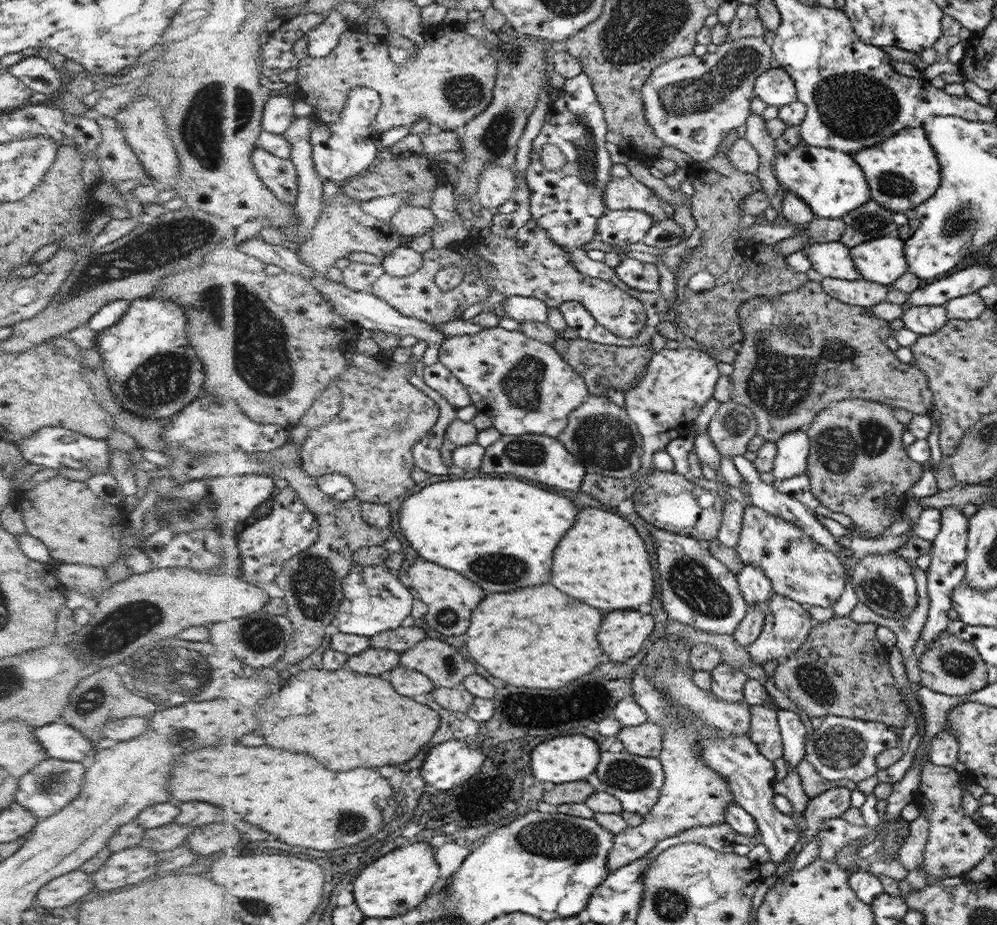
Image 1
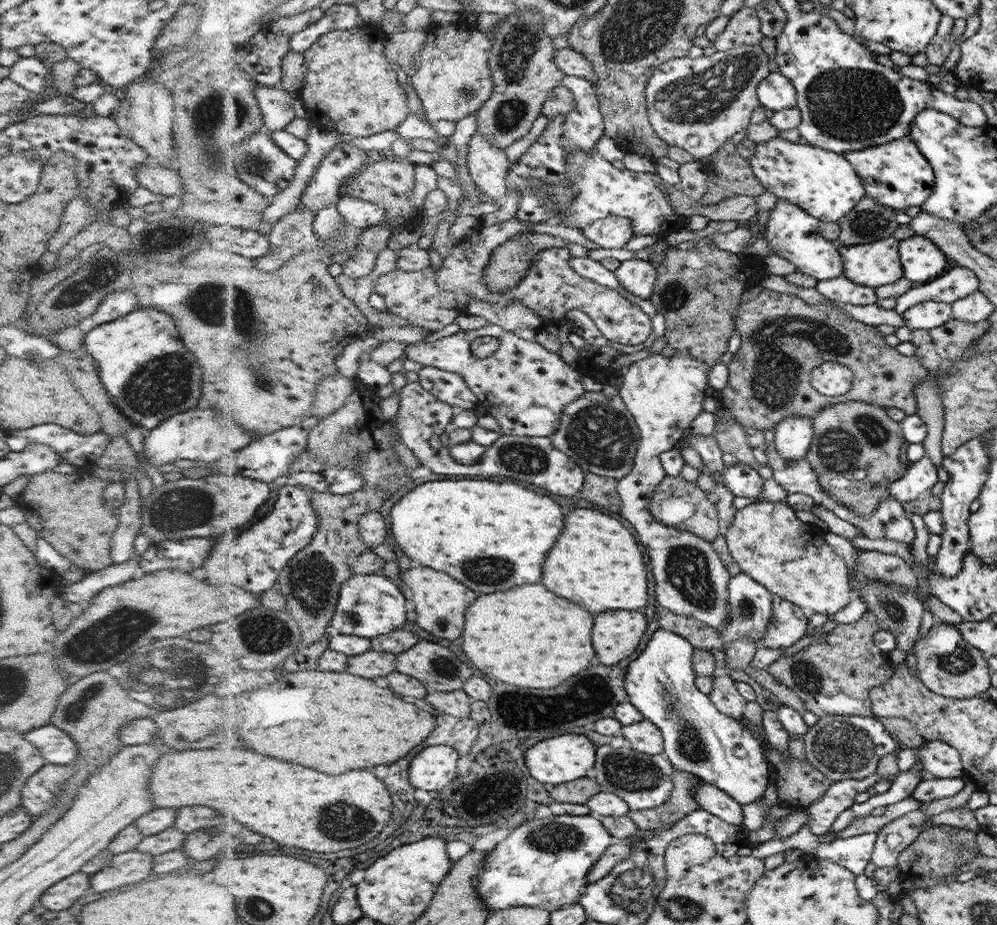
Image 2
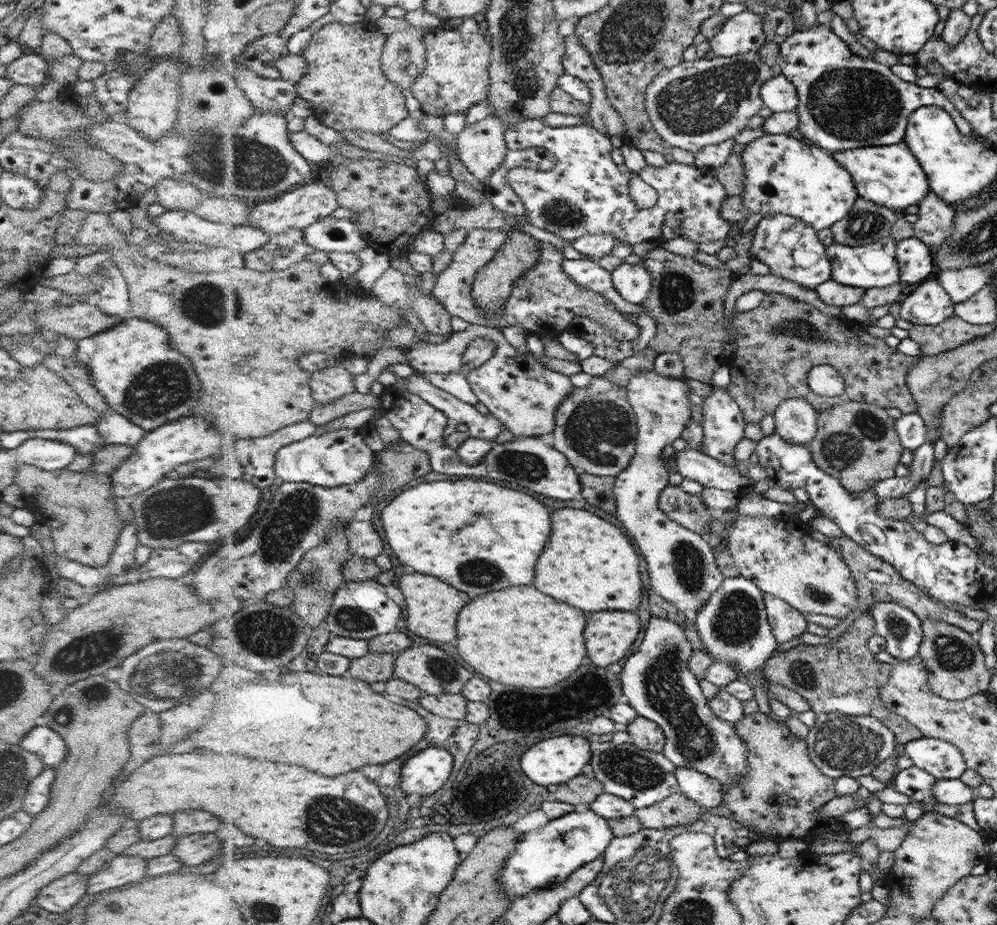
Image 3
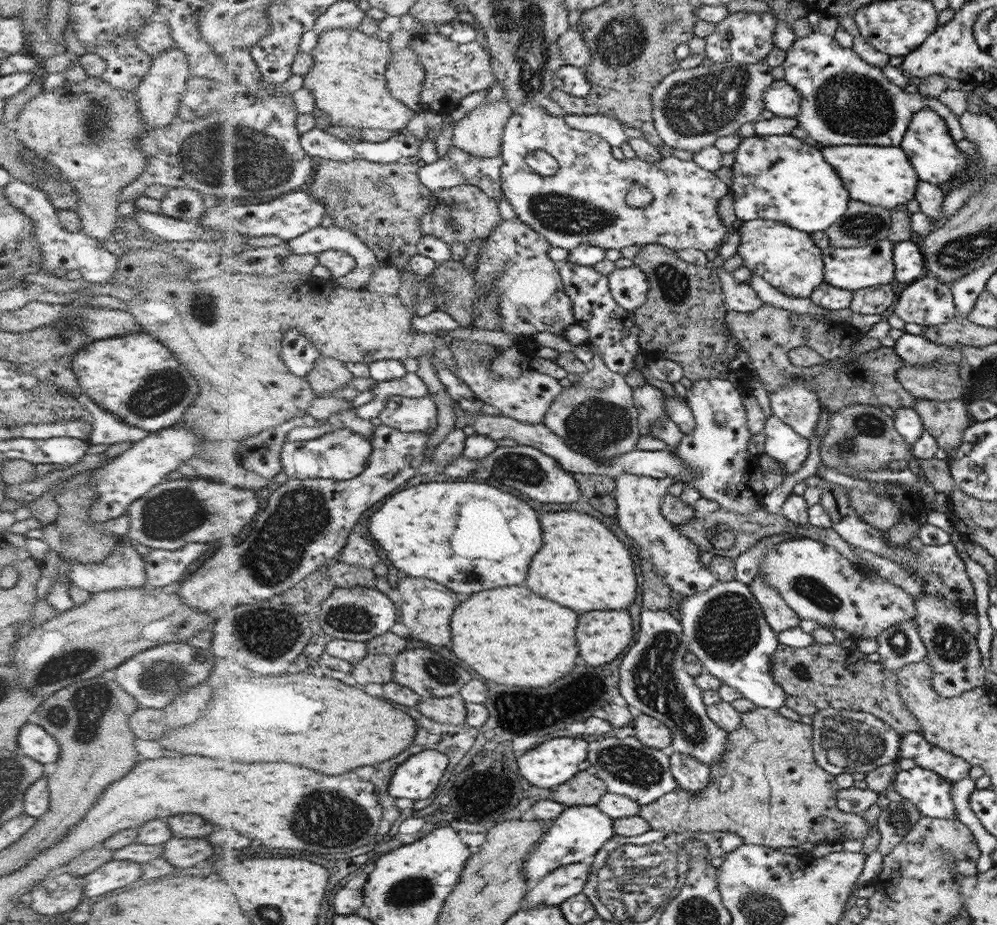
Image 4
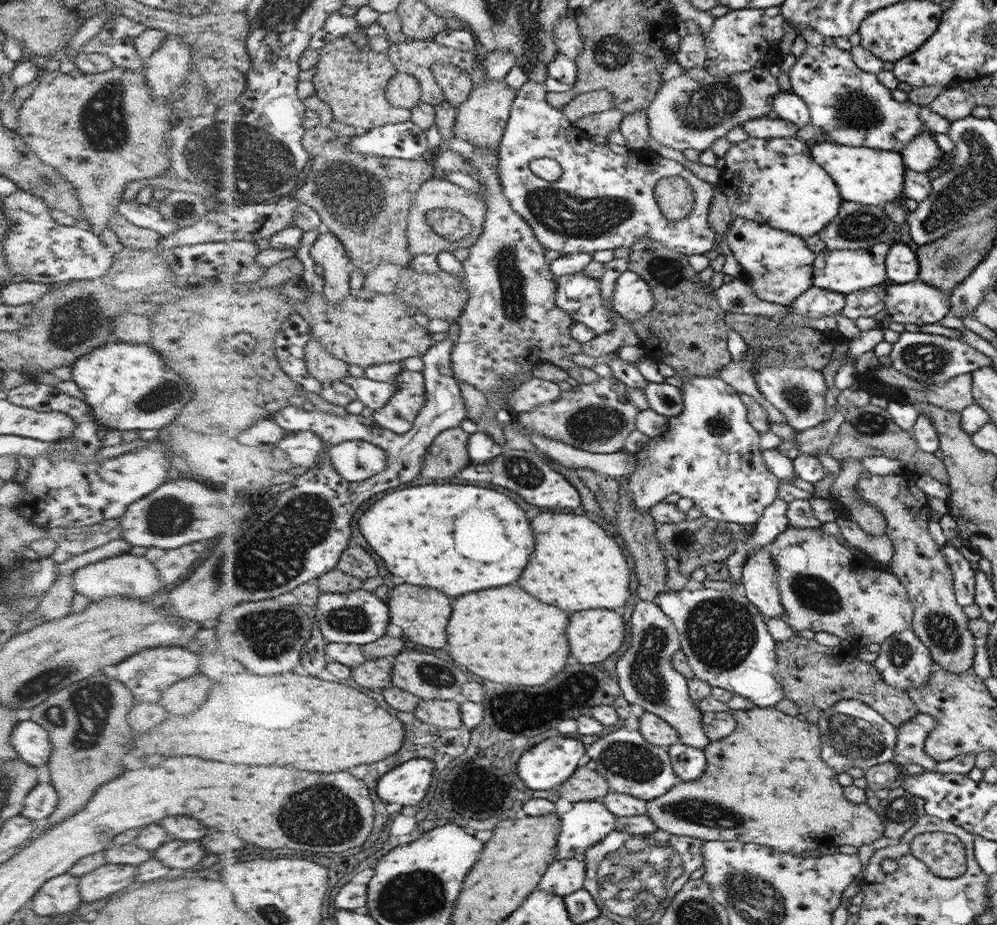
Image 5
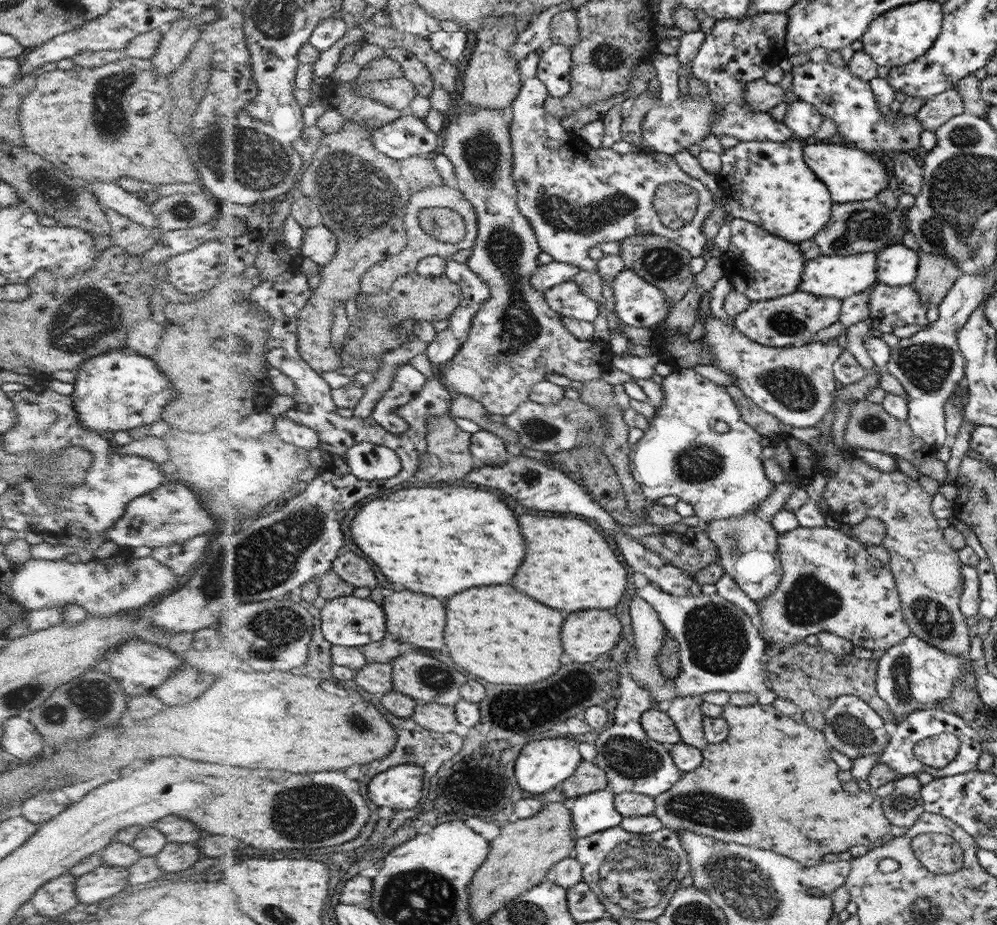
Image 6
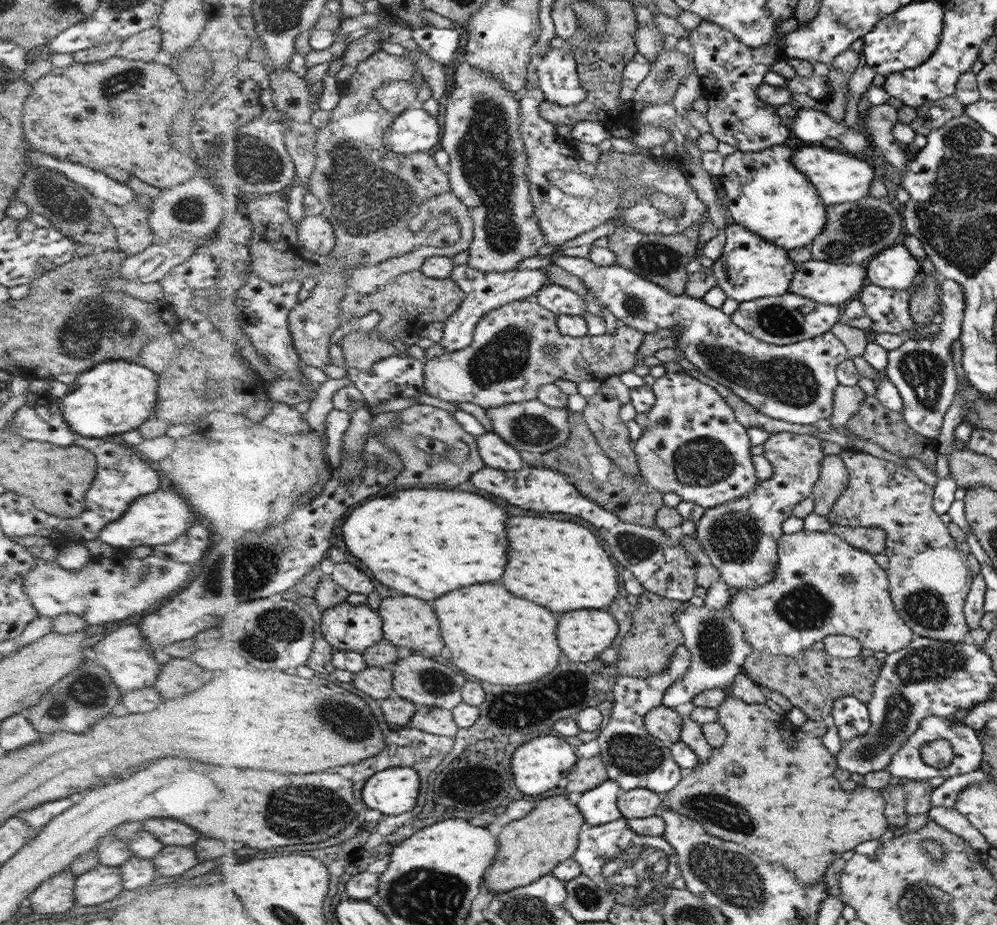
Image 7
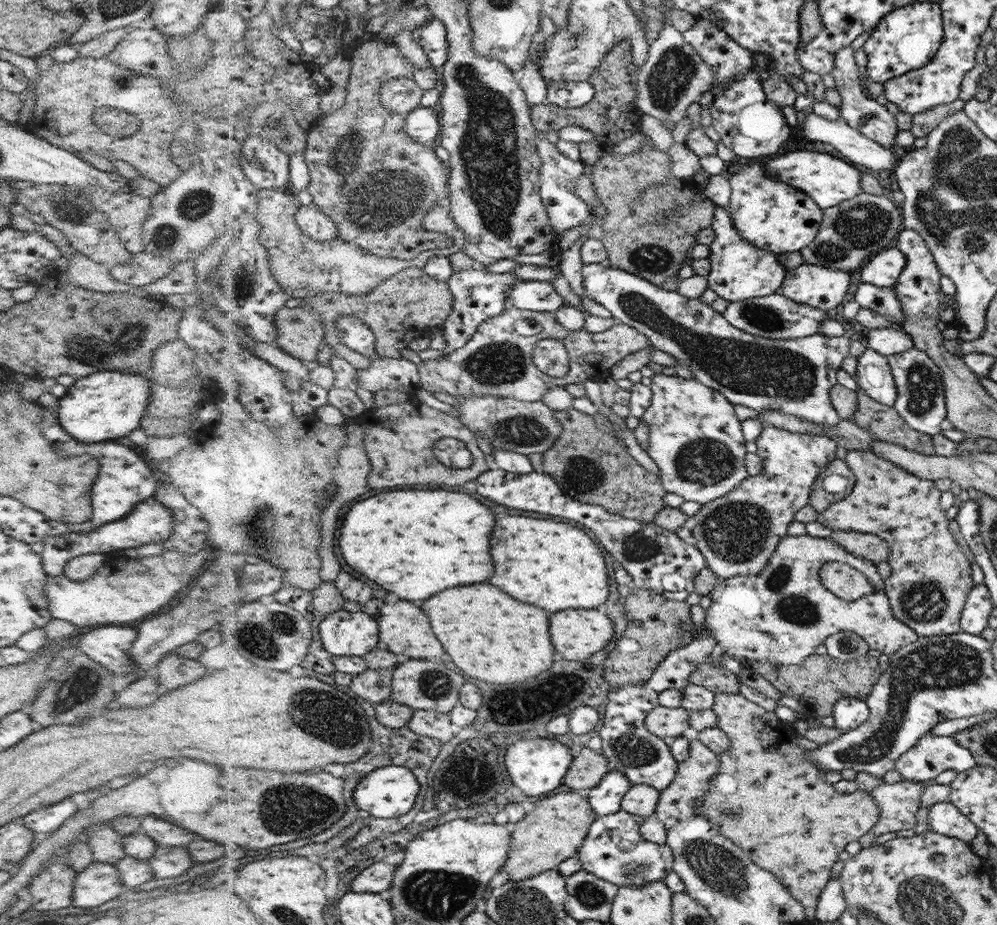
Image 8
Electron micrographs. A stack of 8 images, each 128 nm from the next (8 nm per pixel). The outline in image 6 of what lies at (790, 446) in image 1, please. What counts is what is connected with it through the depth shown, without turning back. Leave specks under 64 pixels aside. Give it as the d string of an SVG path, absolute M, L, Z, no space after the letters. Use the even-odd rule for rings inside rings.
M714 314L703 320L707 332L701 343L714 355L714 364L735 378L735 384L756 405L794 428L816 426L830 410L830 394L836 390L832 364L842 353L836 338L791 347L768 347L744 336L736 324L724 324Z

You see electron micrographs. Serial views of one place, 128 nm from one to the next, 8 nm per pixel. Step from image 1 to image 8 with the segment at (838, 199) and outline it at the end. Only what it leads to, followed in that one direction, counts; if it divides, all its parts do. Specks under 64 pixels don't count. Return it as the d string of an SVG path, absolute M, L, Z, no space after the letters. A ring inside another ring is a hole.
M748 161L744 166L732 167L728 171L732 193L727 209L747 242L779 255L801 252L815 241L823 224L824 210L808 193L768 176L764 162Z

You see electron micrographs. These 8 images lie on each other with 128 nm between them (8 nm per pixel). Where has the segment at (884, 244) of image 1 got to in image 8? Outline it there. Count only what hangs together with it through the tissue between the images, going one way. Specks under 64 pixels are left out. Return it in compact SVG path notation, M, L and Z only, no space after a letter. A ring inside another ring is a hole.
M804 262L787 271L787 278L784 278L778 293L796 302L830 312L830 308L838 307L844 300L850 284L852 276L844 270Z

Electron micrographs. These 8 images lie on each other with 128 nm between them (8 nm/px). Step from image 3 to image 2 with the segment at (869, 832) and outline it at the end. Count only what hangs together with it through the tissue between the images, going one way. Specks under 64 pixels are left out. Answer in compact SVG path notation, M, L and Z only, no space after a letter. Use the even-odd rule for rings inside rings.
M945 808L943 812L935 814L934 816L928 816L928 814L925 814L922 812L922 810L914 810L914 812L910 812L898 818L892 819L892 821L886 823L886 825L882 826L876 832L877 838L873 848L873 853L871 855L871 862L876 865L876 869L893 867L899 868L898 858L900 858L902 850L904 850L904 848L908 848L908 846L910 846L910 844L912 844L912 842L918 838L918 835L924 829L926 821L932 823L935 826L943 824L946 826L952 826L957 829L965 828L974 833L977 833L979 830L981 830L974 812L969 809L963 810L962 808Z

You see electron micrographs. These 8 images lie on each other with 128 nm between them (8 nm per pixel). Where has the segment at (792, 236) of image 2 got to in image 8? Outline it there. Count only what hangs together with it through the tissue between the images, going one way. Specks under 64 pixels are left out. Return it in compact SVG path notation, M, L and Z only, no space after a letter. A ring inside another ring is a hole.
M716 206L715 220L711 227L715 233L715 240L709 245L708 260L711 266L706 276L708 288L730 302L778 293L783 286L784 278L787 278L788 271L788 268L780 263L779 255L747 242L734 225L734 220L727 208Z

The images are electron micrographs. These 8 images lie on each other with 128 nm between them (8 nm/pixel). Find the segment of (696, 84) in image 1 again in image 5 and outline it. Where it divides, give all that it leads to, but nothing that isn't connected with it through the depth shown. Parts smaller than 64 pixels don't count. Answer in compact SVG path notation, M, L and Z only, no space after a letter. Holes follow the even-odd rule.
M758 67L736 73L736 75L715 77L706 74L704 79L700 80L694 80L688 73L684 73L664 81L657 92L648 111L649 136L665 147L682 152L686 149L699 151L711 149L718 138L725 137L732 129L740 127L747 121L752 121L753 118L766 117L770 111L774 110L772 102L780 92L780 88L778 80L770 73L768 67Z

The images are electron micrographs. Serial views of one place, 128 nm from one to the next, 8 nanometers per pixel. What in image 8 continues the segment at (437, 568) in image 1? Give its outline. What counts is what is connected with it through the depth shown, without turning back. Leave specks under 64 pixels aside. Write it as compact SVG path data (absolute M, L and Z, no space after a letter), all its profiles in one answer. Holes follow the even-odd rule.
M400 600L396 604L381 605L379 613L376 615L381 626L381 644L389 651L396 654L405 654L410 659L429 659L440 661L442 656L446 656L444 644L438 640L430 616L426 614L424 608L420 608L416 602L406 602Z

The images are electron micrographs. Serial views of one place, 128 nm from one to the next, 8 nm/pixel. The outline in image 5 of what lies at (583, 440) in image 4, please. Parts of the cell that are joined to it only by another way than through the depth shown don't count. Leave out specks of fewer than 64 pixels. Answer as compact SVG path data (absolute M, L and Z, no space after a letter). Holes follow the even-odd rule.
M623 258L612 259L604 263L604 274L599 278L600 295L606 301L606 307L610 309L610 321L612 321L612 330L606 334L595 335L595 339L590 342L582 343L582 353L591 357L600 357L607 355L622 346L641 347L641 341L636 336L636 330L632 328L629 320L618 315L614 309L614 289L617 281L623 273L628 270L628 261ZM599 378L592 384L579 384L551 403L518 414L516 421L526 429L550 439L562 441L591 453L608 454L624 448L626 439L636 430L638 406L630 400L626 383L614 378Z

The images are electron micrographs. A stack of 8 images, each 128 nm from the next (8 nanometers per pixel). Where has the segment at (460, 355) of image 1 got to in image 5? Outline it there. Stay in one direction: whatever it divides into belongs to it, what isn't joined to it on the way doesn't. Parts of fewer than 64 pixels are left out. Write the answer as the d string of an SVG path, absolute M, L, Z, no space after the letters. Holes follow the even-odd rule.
M531 378L531 380L520 385L506 409L517 418L518 414L530 412L530 410L534 410L538 406L551 403L558 396L560 396L558 384L548 382L548 380L540 380L540 378Z

